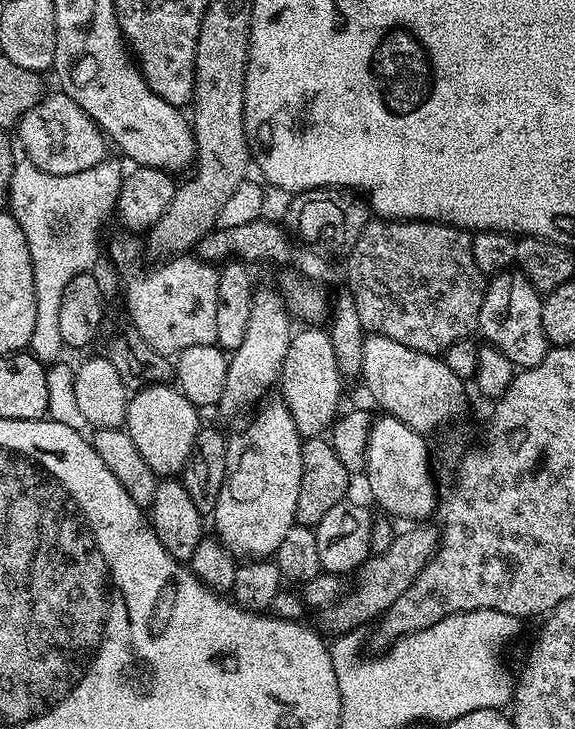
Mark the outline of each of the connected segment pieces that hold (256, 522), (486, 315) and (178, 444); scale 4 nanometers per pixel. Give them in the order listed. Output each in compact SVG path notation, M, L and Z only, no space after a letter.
M279 399L270 400L251 413L252 421L241 432L227 437L226 478L214 513L215 535L237 558L271 557L286 530L296 523L298 486L302 486L302 437L286 405Z
M519 270L497 272L487 281L484 290L484 301L480 307L479 335L484 335L488 339L485 341L491 347L502 350L502 354L506 354L506 358L510 358L510 362L516 365L517 369L523 370L538 366L538 362L542 362L542 358L548 353L550 347L546 334L542 330L543 305L541 293L537 292L534 286L530 286L530 282Z
M171 383L155 384L131 393L124 424L130 438L134 438L134 446L138 446L138 454L146 458L150 470L154 470L160 478L176 478L183 473L186 462L190 458L190 446L194 446L194 438L200 433L202 427L200 416L201 413L180 393L179 388Z

